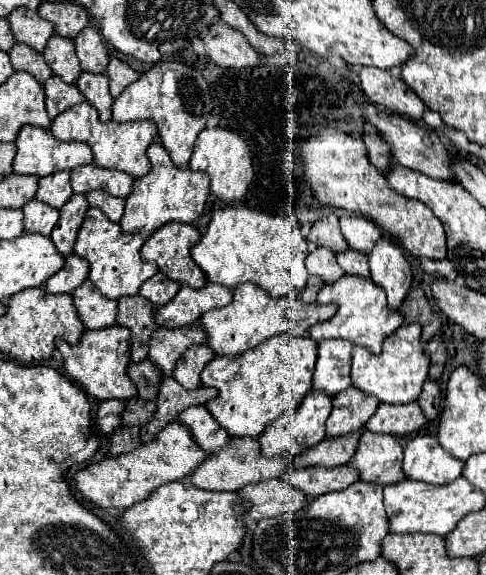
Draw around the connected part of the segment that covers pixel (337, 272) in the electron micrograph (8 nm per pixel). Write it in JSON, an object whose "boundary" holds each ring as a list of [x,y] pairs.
{"boundary":[[[315,248],[315,250],[311,250],[307,260],[305,260],[305,264],[307,264],[309,274],[323,278],[327,284],[339,280],[345,274],[345,270],[335,260],[335,252],[331,252],[327,248]]]}

